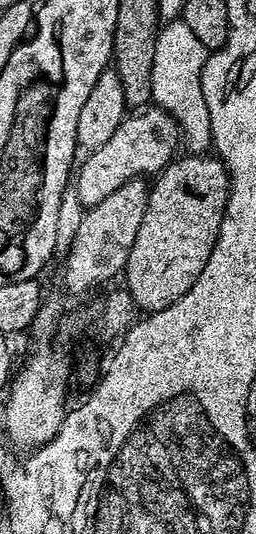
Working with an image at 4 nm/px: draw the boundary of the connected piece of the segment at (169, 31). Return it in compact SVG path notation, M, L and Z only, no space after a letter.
M181 18L161 25L156 38L156 54L152 60L151 101L163 108L178 123L181 135L191 153L202 154L211 147L208 102L204 102L202 71L206 65L207 48Z

